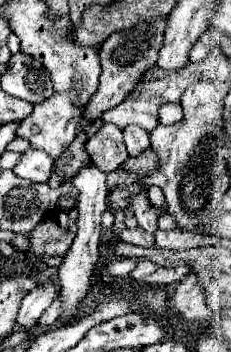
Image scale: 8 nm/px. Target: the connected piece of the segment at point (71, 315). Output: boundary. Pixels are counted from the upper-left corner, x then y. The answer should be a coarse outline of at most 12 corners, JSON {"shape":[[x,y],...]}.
{"shape":[[83,167],[69,183],[77,235],[59,265],[63,313],[77,317],[97,263],[107,175]]}

